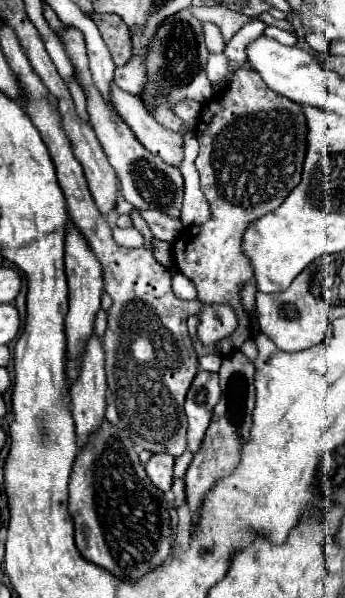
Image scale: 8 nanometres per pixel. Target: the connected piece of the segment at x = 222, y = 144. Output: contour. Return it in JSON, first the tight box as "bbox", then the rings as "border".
{"bbox":[172,71,306,357],"border":[[[238,71],[232,79],[232,85],[226,93],[220,97],[214,97],[210,103],[202,107],[202,115],[196,127],[196,139],[200,143],[200,153],[196,157],[196,169],[200,173],[200,189],[210,205],[210,221],[202,225],[188,227],[172,245],[172,255],[176,261],[176,267],[180,273],[184,273],[196,287],[198,299],[202,303],[232,303],[236,307],[236,313],[240,315],[238,329],[224,339],[224,343],[218,343],[216,347],[204,347],[197,338],[198,316],[190,316],[187,319],[187,327],[192,338],[194,350],[198,357],[206,353],[214,355],[230,355],[232,351],[240,349],[240,345],[252,335],[250,317],[244,311],[240,303],[240,285],[248,283],[252,279],[252,267],[248,259],[242,255],[242,237],[248,227],[248,223],[260,219],[262,215],[274,211],[280,207],[280,203],[288,197],[288,193],[300,183],[302,175],[302,163],[306,155],[306,119],[300,111],[298,103],[292,103],[290,99],[284,99],[282,95],[276,95],[272,89],[264,85],[260,75],[256,71]]]}

